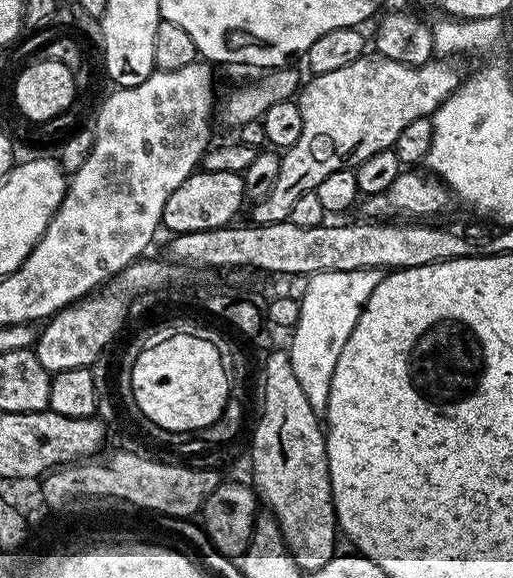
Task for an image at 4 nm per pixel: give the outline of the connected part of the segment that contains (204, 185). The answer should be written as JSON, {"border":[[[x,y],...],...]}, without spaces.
{"border":[[[202,168],[195,171],[175,191],[171,191],[171,199],[163,207],[161,224],[170,234],[190,233],[191,231],[207,231],[208,229],[223,229],[234,224],[241,204],[246,204],[245,184],[241,174],[231,171],[211,171]]]}

